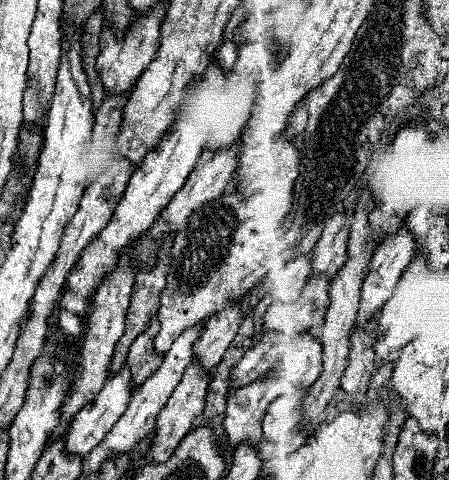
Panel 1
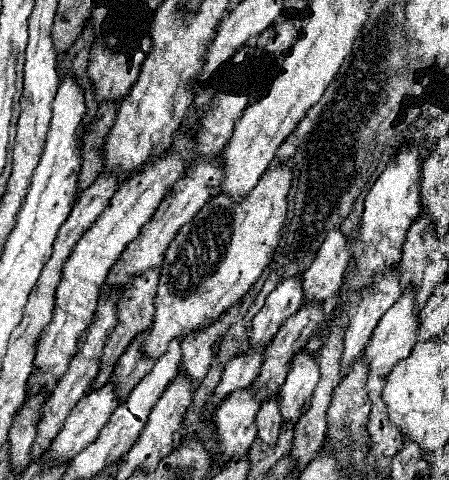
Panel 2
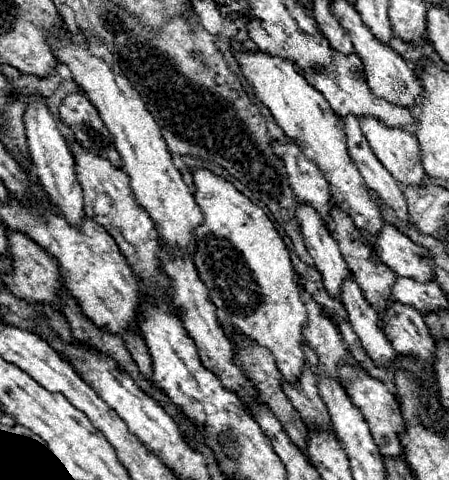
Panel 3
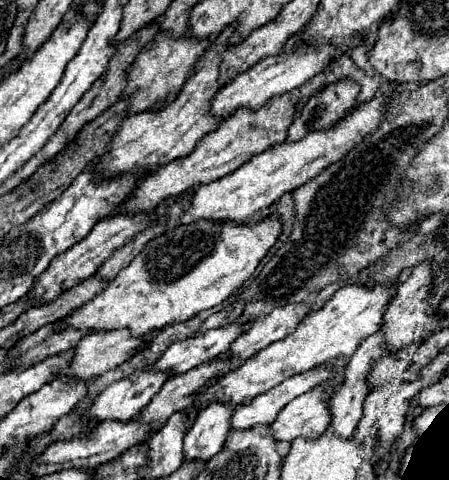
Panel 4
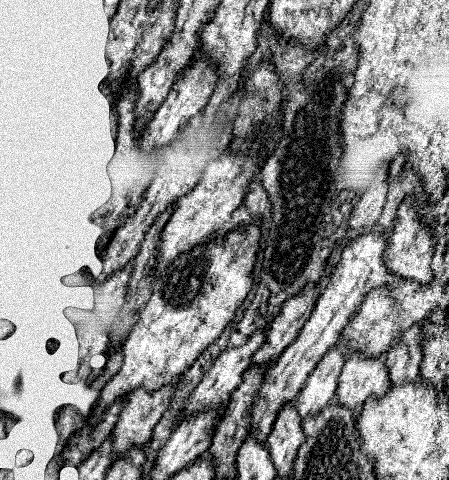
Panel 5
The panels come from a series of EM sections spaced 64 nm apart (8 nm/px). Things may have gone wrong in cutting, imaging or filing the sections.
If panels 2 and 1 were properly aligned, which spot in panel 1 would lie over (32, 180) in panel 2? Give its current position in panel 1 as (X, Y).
(32, 188)

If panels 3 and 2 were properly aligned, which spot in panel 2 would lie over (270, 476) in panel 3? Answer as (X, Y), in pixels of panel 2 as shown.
(35, 387)

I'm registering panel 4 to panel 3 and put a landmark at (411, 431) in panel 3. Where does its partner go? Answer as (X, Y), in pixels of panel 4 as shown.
(41, 434)

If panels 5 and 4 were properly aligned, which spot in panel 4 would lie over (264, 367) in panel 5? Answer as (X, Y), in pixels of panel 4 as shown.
(207, 372)

